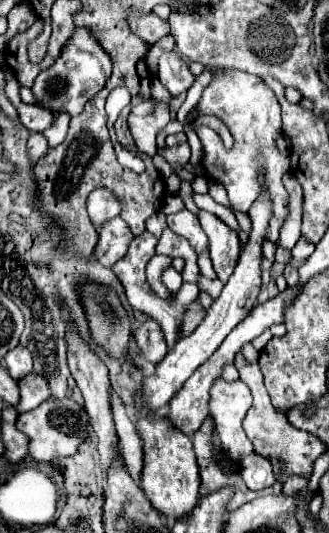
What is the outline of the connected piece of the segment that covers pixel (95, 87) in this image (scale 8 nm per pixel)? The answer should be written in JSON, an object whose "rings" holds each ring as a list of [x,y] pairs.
{"rings":[[[76,27],[74,35],[62,47],[60,57],[36,77],[32,91],[44,105],[52,107],[54,113],[66,111],[68,115],[80,115],[84,105],[98,91],[102,91],[110,75],[112,75],[110,55],[104,51],[104,47],[100,47],[100,41],[92,35],[88,27]]]}

